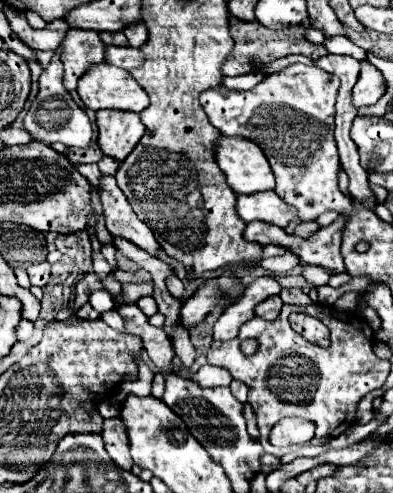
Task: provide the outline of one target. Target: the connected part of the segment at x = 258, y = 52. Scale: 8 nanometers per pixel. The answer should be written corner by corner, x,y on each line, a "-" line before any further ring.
229,16
229,32
233,34
233,40
235,40
235,46
231,50
231,54
227,56
225,64
221,66
221,72
223,76
238,76
241,74
247,74
256,69
253,64
269,64
277,58
283,58
287,54
303,54
311,60
317,60
321,56
327,54
325,46
317,46
317,44
311,44
307,40
303,40
303,32
305,28
303,26
289,26
289,28
283,28
283,30
269,30
265,28
263,24
257,24
257,20
253,22
243,22
235,16

